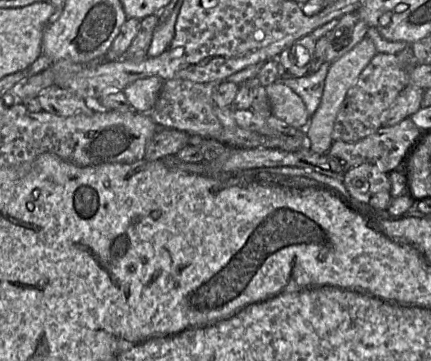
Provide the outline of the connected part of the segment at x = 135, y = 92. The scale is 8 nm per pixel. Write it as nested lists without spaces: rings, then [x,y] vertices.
[[[156,76],[136,80],[122,93],[135,111],[150,114],[160,94],[163,81]]]

